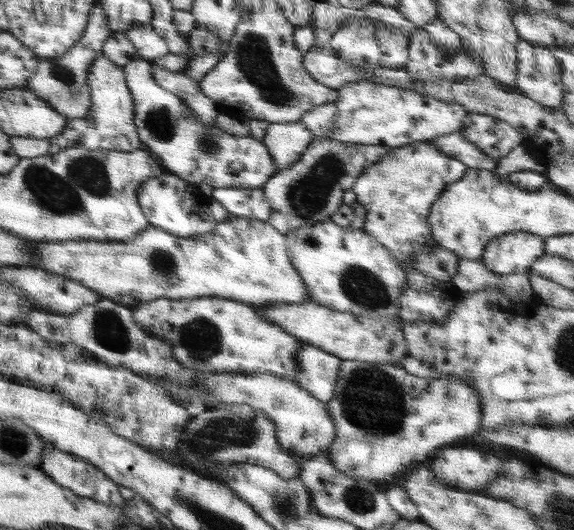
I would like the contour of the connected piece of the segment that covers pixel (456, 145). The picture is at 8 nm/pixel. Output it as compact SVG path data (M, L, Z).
M461 132L440 135L439 137L428 139L426 142L434 142L444 152L444 155L454 156L469 168L494 172L494 169L498 167L498 158L492 158L492 156L484 154L476 144L466 140Z

